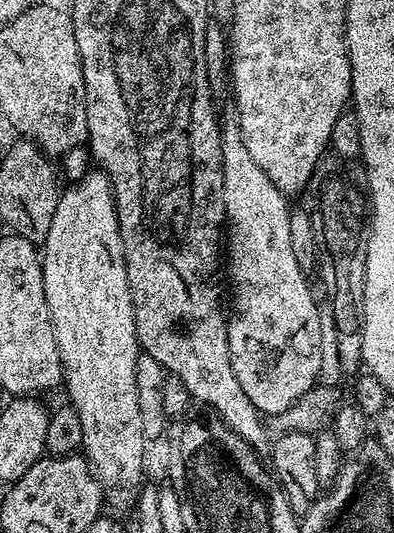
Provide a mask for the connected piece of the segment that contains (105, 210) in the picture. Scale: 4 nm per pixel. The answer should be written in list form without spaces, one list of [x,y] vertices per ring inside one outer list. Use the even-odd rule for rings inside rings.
[[[103,171],[95,172],[60,194],[58,211],[50,219],[50,235],[42,246],[44,290],[64,368],[62,385],[68,388],[67,400],[82,419],[83,456],[92,466],[105,502],[131,510],[146,481],[146,442],[134,383],[134,363],[142,350],[136,338],[112,184]]]

